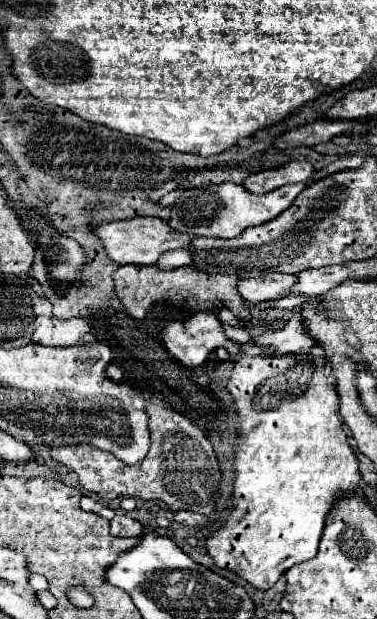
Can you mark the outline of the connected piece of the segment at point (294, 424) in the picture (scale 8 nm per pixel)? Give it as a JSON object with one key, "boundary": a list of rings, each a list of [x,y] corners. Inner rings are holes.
{"boundary":[[[200,312],[186,322],[172,322],[166,326],[164,346],[184,366],[196,368],[206,362],[212,348],[226,348],[234,358],[234,374],[228,380],[228,390],[236,398],[240,414],[240,444],[236,450],[236,480],[234,480],[234,512],[224,528],[214,532],[206,550],[220,568],[234,570],[252,586],[266,590],[276,584],[282,572],[310,560],[318,552],[324,522],[334,504],[360,488],[360,460],[348,442],[344,422],[340,418],[340,394],[334,384],[326,380],[326,360],[316,358],[302,364],[302,356],[294,354],[260,354],[250,356],[242,352],[242,346],[226,338],[222,322],[212,312]]]}

